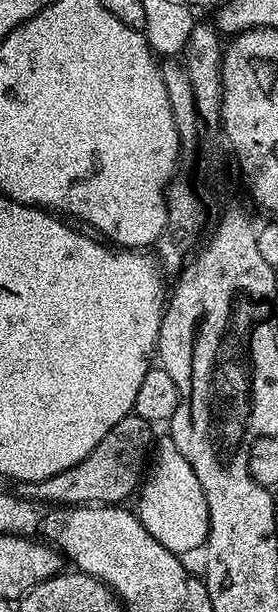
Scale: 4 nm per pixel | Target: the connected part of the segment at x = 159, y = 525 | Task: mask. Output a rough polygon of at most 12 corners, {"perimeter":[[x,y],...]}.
{"perimeter":[[171,435],[157,439],[136,513],[182,556],[207,543],[201,482]]}

